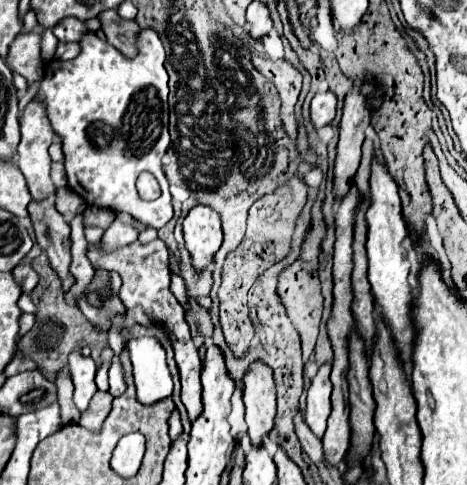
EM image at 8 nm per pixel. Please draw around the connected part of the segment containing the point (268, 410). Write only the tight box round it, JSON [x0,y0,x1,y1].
[244,363,276,447]

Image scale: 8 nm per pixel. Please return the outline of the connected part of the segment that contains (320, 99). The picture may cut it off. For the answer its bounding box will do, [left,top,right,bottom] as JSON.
[310,89,336,129]

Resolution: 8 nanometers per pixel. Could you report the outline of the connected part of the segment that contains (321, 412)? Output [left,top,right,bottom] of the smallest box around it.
[306,363,332,437]

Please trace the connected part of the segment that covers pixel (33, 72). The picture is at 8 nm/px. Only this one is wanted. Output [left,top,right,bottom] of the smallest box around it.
[8,31,42,83]

